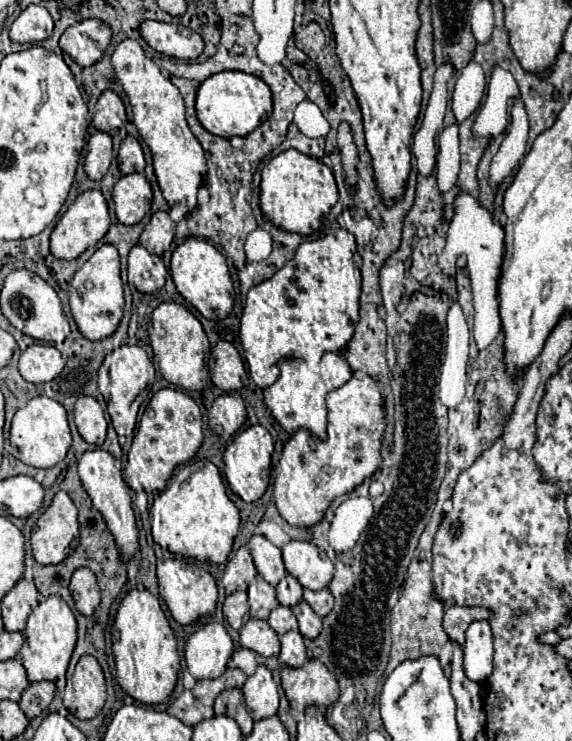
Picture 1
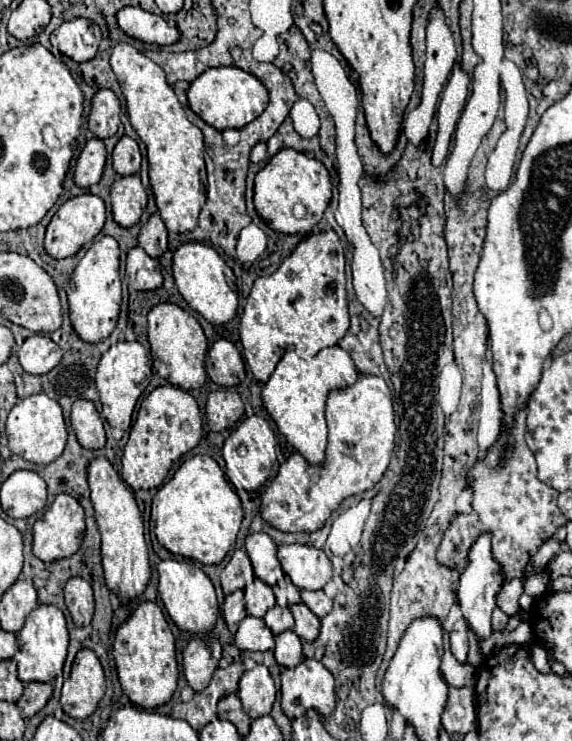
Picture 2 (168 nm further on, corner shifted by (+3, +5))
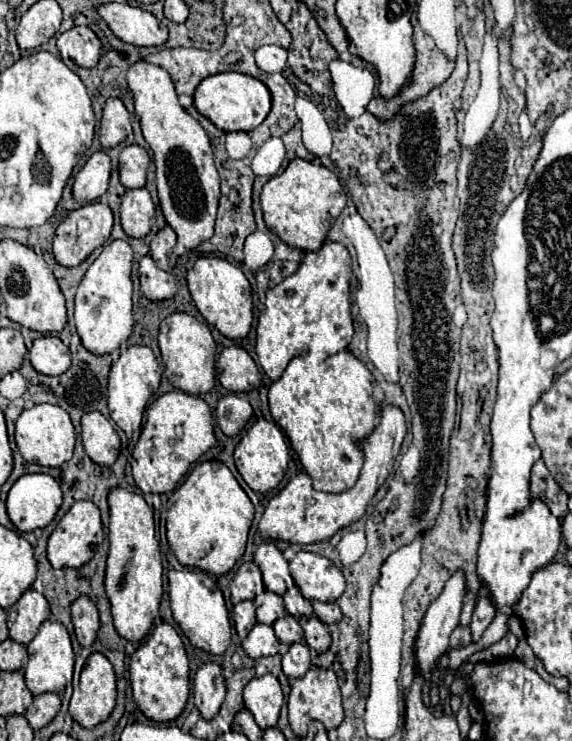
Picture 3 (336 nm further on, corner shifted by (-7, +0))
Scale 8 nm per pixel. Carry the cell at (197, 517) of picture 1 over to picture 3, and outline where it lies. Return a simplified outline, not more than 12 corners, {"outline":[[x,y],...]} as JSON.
{"outline":[[197,464],[173,492],[183,566],[229,572],[255,508],[231,470]]}

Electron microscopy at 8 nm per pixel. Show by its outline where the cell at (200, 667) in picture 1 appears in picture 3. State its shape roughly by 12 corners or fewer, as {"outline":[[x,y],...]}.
{"outline":[[217,662],[199,666],[193,700],[201,716],[215,716],[225,696]]}

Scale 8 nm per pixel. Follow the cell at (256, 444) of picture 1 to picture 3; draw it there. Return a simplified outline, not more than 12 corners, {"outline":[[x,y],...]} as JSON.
{"outline":[[257,420],[235,448],[253,492],[277,488],[289,446],[273,420]]}

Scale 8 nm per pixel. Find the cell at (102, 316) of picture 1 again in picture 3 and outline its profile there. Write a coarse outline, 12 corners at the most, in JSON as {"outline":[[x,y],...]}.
{"outline":[[125,240],[109,242],[75,294],[83,346],[109,354],[133,330]]}

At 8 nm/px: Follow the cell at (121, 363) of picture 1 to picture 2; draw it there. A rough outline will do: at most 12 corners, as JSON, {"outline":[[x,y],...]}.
{"outline":[[137,341],[103,353],[95,385],[103,417],[123,431],[151,381]]}

